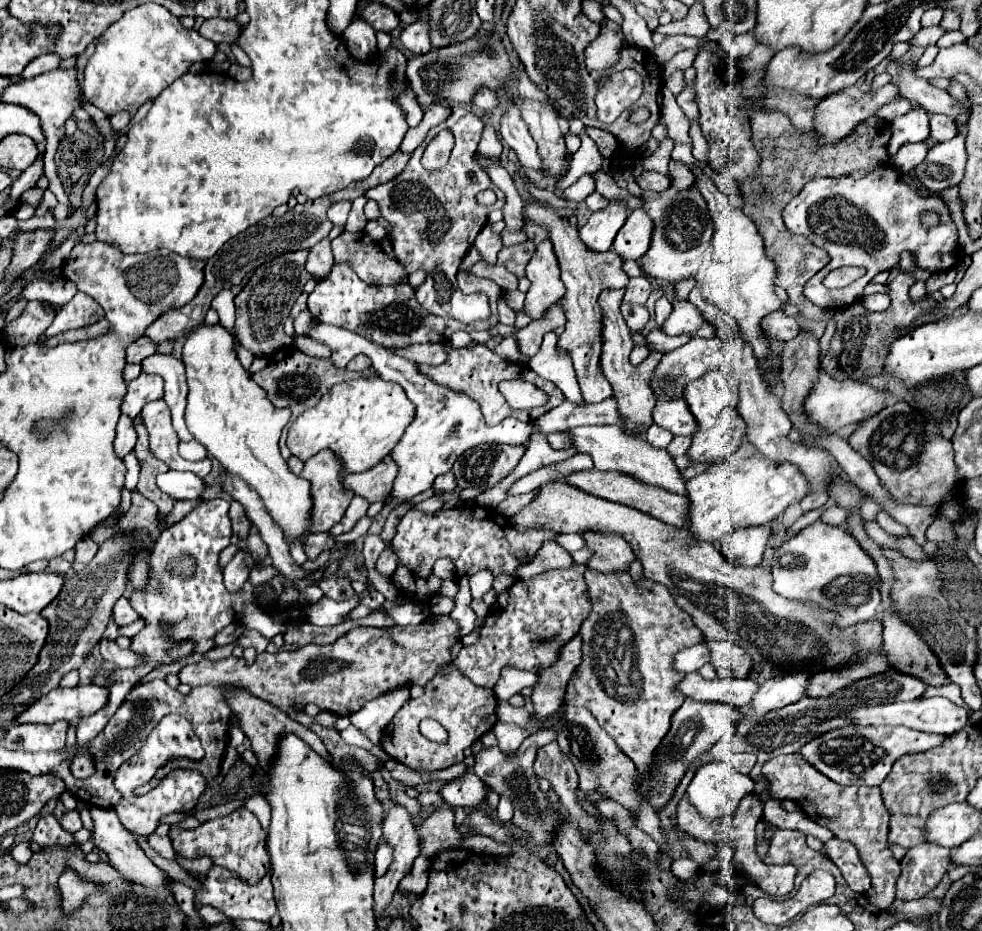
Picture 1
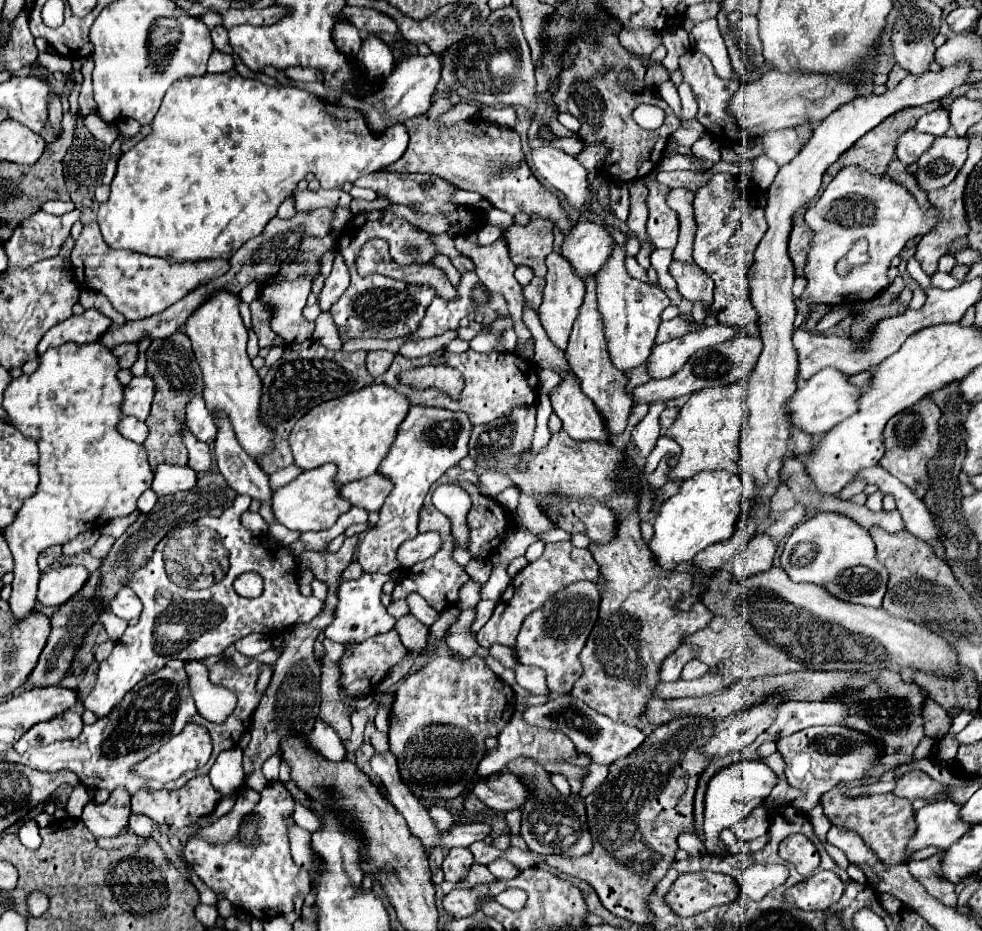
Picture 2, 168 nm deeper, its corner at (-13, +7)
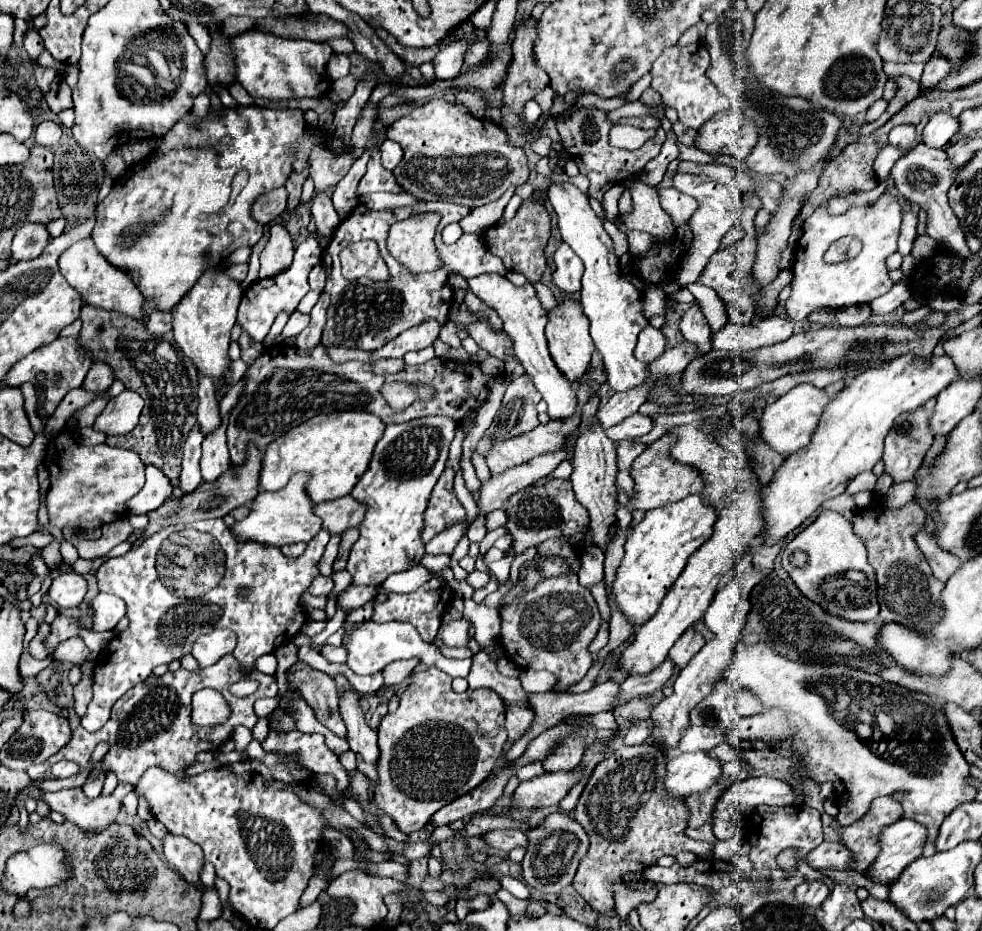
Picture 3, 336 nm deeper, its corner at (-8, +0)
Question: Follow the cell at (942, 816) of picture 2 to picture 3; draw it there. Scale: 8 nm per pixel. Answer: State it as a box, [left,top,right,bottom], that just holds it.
[868,819,928,883]

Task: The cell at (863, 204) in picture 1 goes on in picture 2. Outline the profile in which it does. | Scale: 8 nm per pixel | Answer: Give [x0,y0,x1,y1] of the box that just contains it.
[801,168,937,304]

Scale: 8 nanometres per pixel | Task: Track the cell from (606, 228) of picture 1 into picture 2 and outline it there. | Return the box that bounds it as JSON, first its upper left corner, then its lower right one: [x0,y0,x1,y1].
[561,222,613,278]

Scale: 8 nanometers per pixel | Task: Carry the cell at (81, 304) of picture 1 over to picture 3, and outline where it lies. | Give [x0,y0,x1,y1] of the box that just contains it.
[2,335,92,415]

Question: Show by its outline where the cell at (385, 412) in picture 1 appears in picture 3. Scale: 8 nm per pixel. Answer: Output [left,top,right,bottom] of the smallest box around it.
[260,411,386,505]

